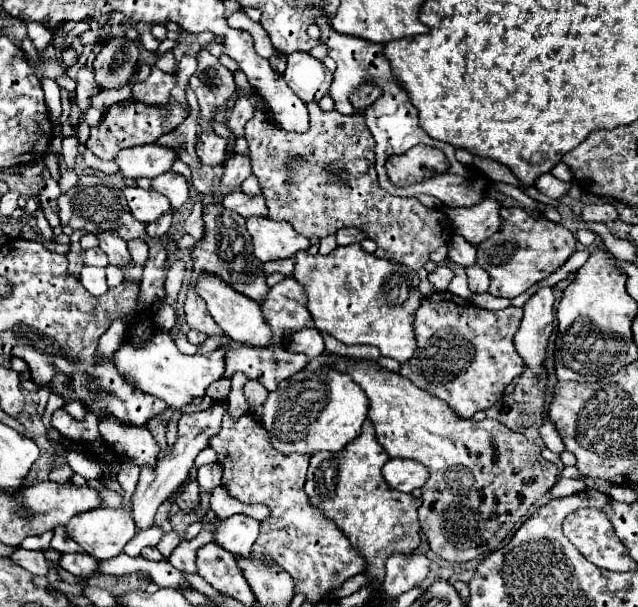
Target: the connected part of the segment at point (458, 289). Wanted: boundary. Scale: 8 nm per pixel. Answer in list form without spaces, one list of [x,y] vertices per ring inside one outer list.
[[[447,256],[441,264],[449,266],[449,268],[453,270],[453,274],[455,274],[455,276],[453,276],[453,280],[451,280],[451,284],[449,284],[449,292],[453,292],[453,294],[461,296],[463,300],[467,300],[467,298],[471,296],[471,292],[469,292],[467,282],[465,282],[465,266],[461,266],[461,264],[453,262],[449,256]]]

